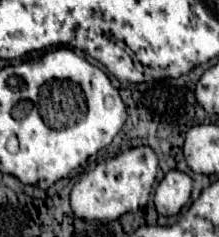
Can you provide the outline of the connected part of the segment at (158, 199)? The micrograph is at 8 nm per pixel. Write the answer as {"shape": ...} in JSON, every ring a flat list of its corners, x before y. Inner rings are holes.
{"shape":[[171,170,155,190,155,208,161,216,175,216,191,196,193,180,179,170]]}

